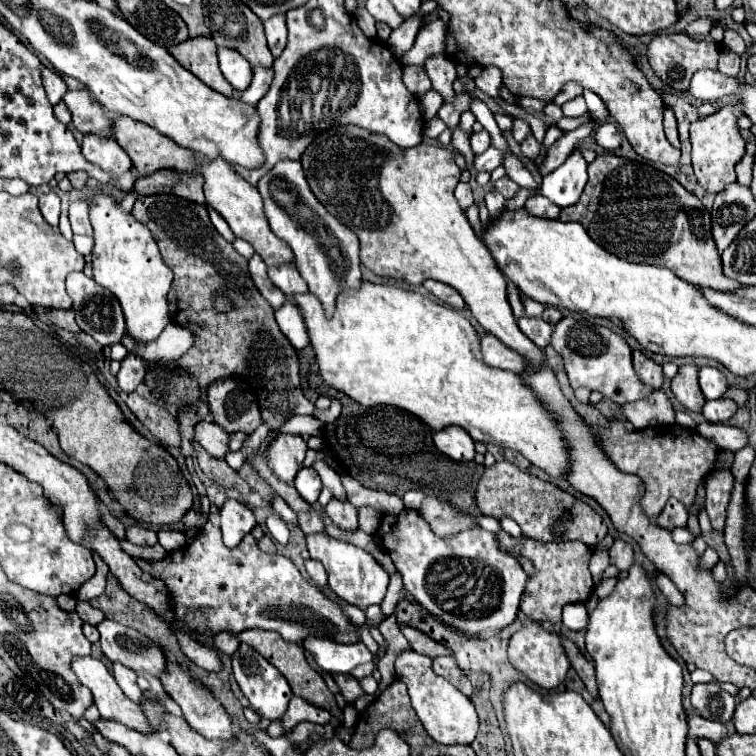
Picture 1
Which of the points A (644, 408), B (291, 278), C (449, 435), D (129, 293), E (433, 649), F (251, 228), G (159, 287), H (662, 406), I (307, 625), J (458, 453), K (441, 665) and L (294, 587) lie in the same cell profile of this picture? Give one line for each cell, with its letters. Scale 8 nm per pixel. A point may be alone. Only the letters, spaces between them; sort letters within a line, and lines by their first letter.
A H
B
C J
D G
E
F
I L
K

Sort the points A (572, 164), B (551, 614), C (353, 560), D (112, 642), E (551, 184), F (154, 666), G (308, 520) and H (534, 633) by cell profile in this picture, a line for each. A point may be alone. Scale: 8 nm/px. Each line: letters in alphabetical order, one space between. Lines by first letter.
A E
B
C
D F
G
H

